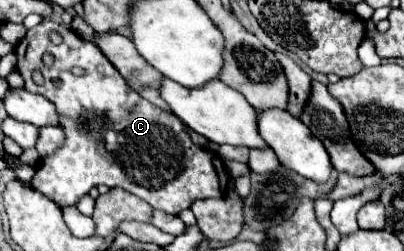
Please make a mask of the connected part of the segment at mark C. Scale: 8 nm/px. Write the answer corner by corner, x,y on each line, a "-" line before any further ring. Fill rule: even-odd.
42,19
16,45
16,55
16,69
22,73
26,89
54,103
66,137
62,147
36,165
36,175
30,181
36,191
66,207
76,205
92,187
120,187
170,215
188,209
196,199
226,195
228,173
219,155
192,143
190,133
176,115
132,91
116,67
100,55
100,49
82,41
70,27
-
50,31
58,31
64,41
52,45
48,41
-
46,53
54,57
52,67
42,65
-
34,69
44,75
42,85
32,81

